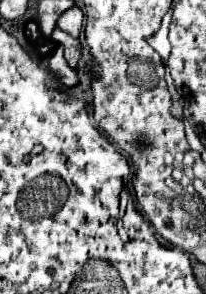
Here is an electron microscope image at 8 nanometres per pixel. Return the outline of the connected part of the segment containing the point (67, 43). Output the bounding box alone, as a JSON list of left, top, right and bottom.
[51,28,81,68]

